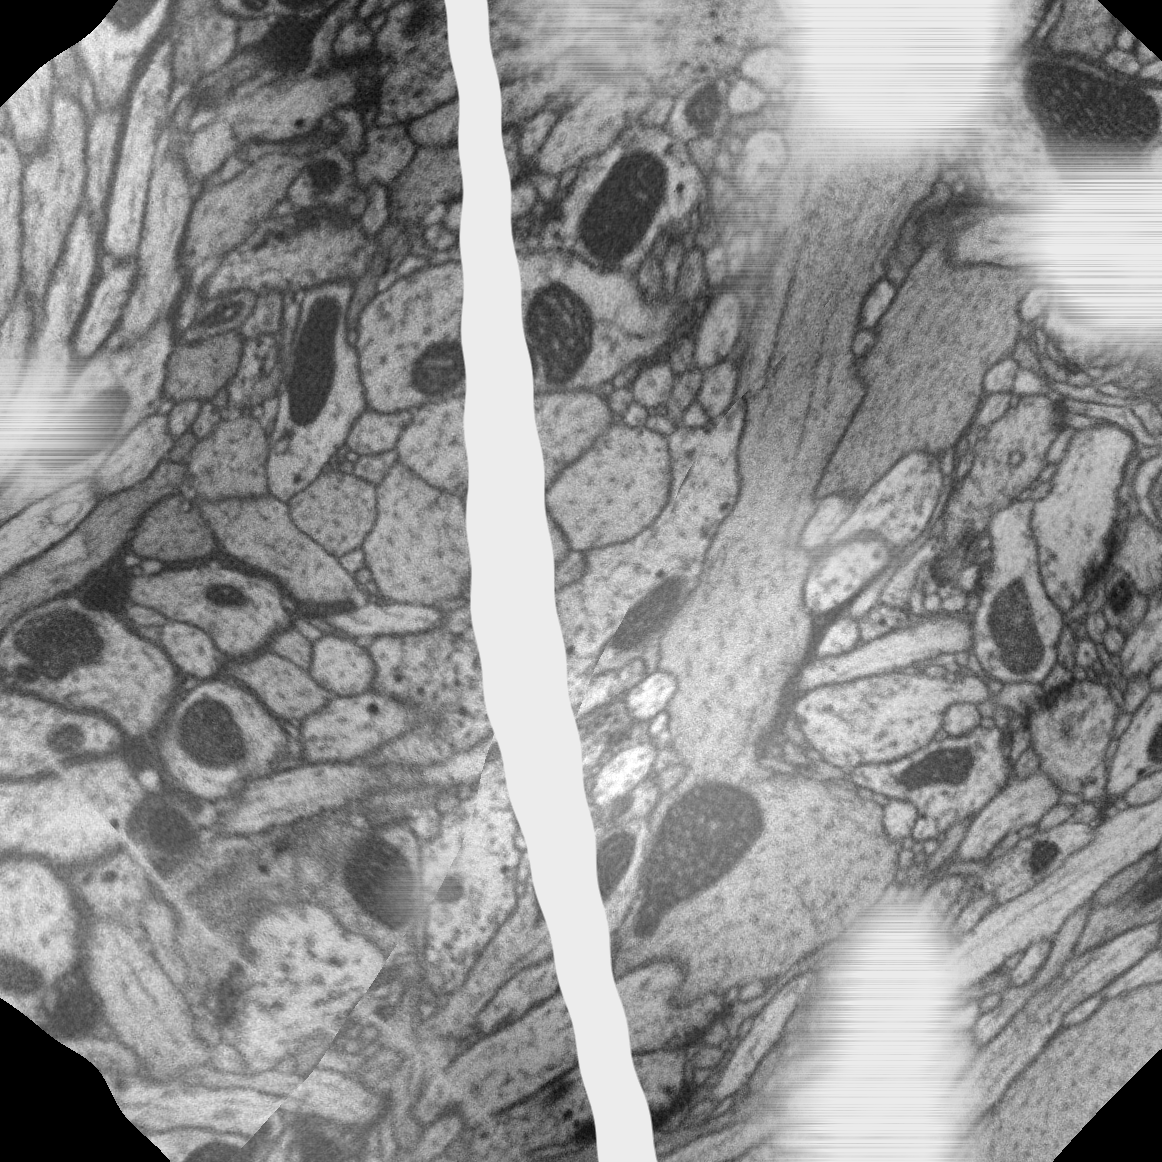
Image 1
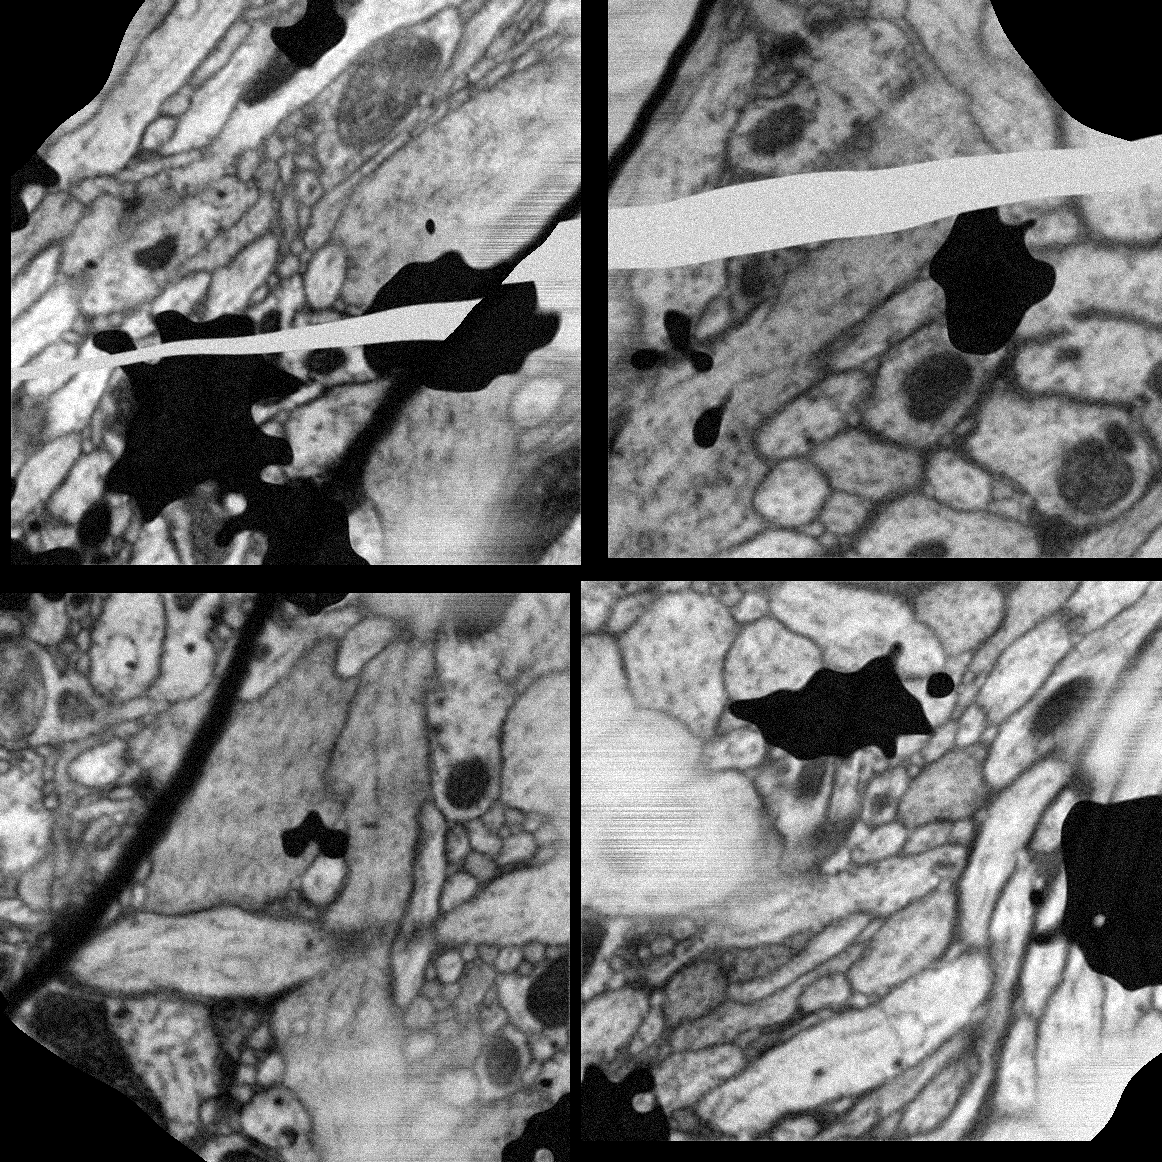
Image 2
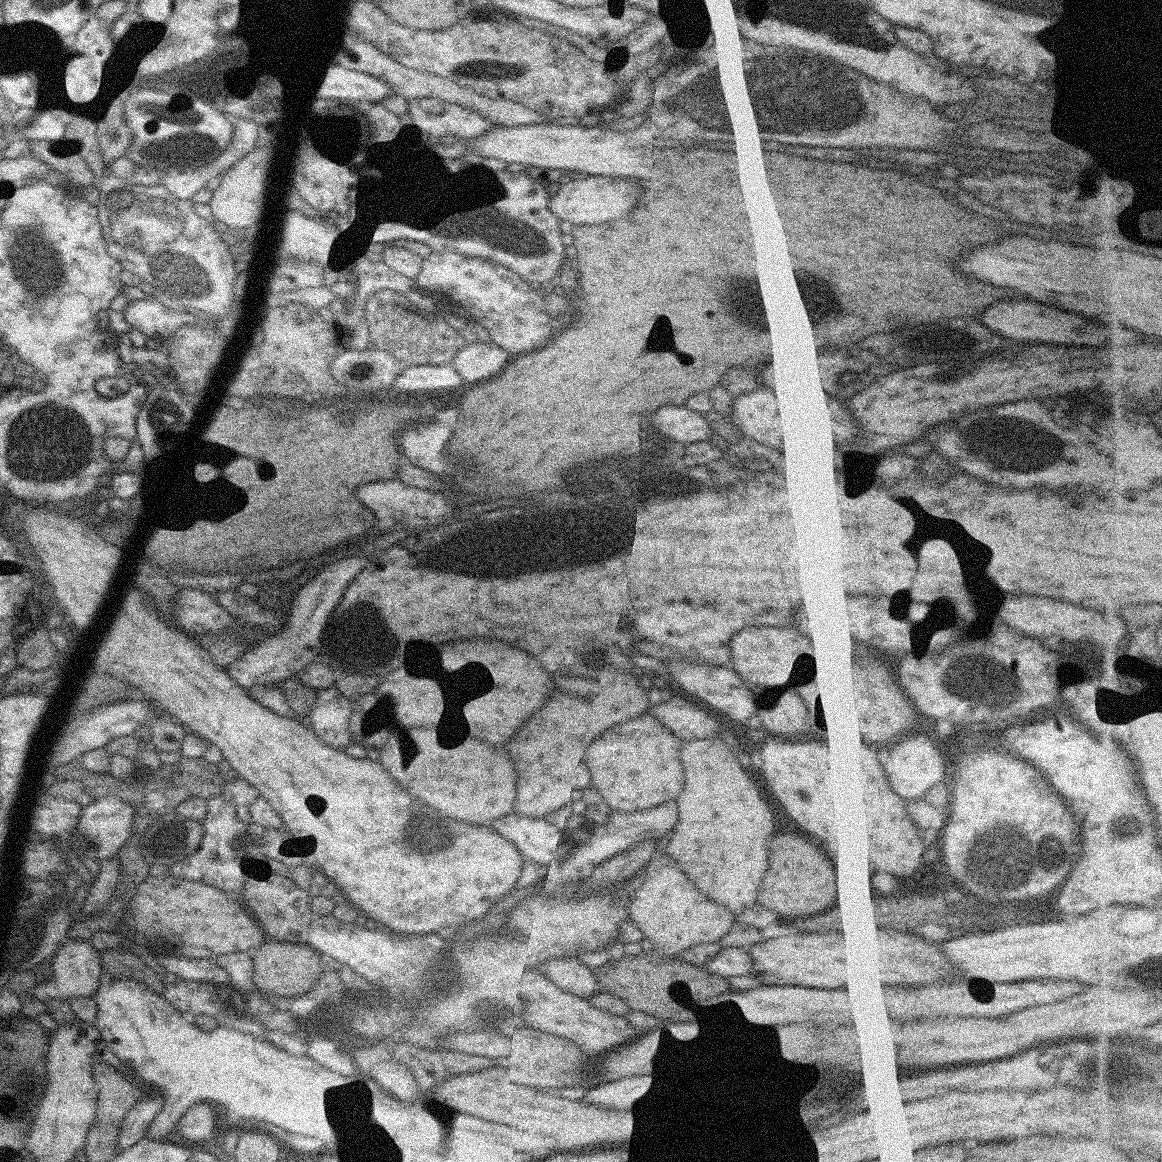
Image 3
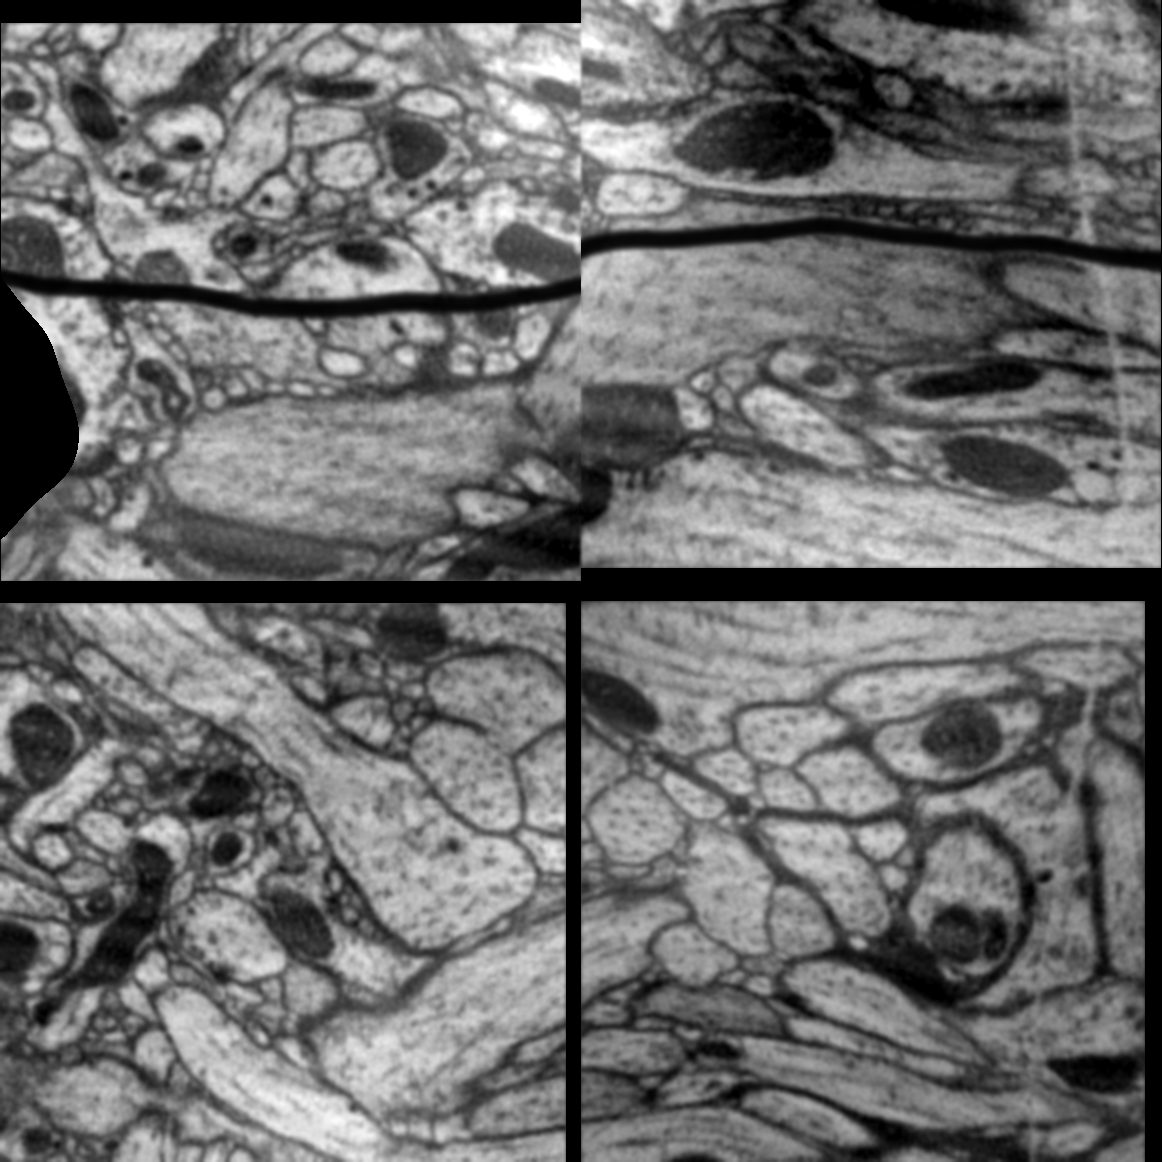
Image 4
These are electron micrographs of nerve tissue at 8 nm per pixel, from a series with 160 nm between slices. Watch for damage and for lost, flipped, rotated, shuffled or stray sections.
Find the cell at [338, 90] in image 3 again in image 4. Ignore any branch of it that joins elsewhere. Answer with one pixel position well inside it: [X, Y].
[433, 103]

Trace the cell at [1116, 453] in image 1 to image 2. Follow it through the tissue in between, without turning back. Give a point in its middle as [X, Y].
[126, 641]

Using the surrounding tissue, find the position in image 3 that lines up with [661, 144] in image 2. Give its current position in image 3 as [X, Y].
[931, 370]

